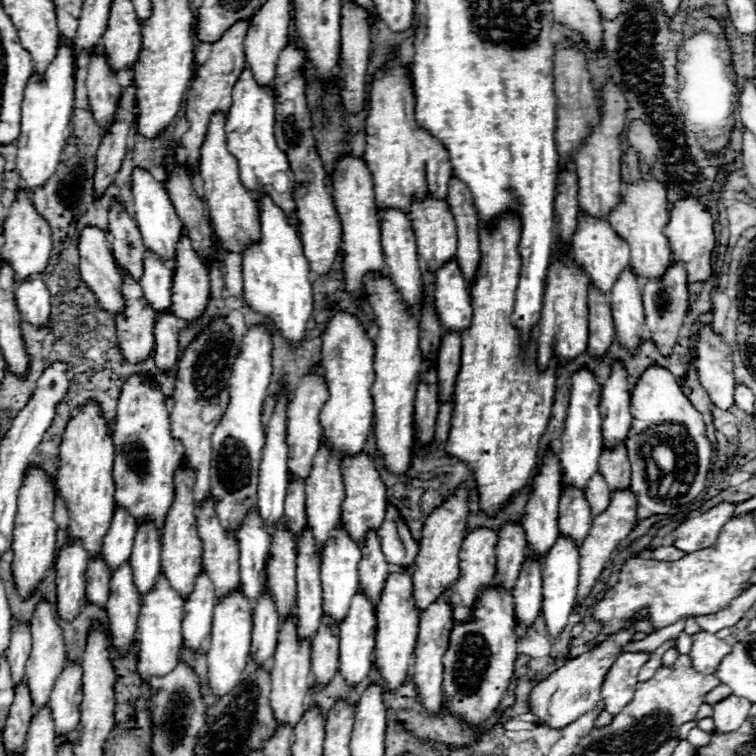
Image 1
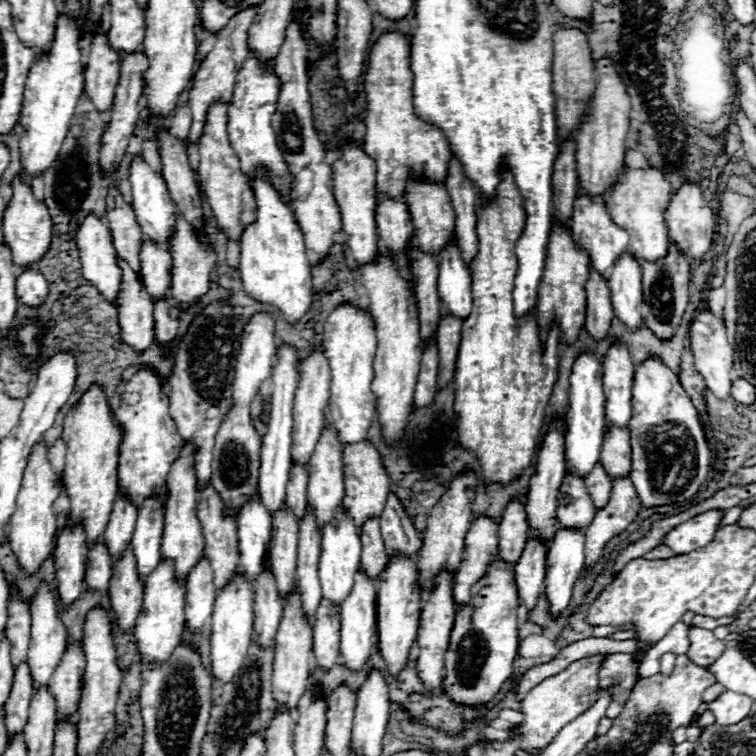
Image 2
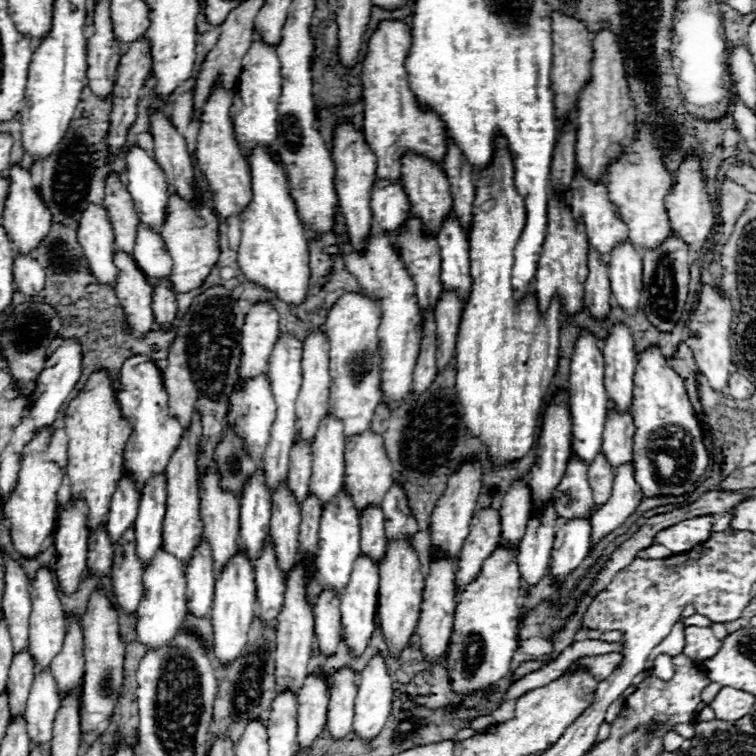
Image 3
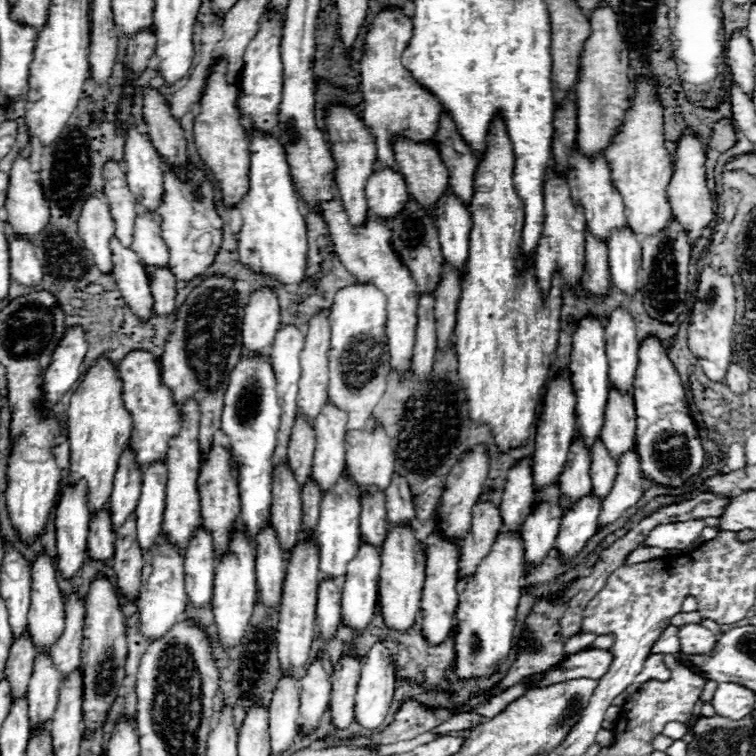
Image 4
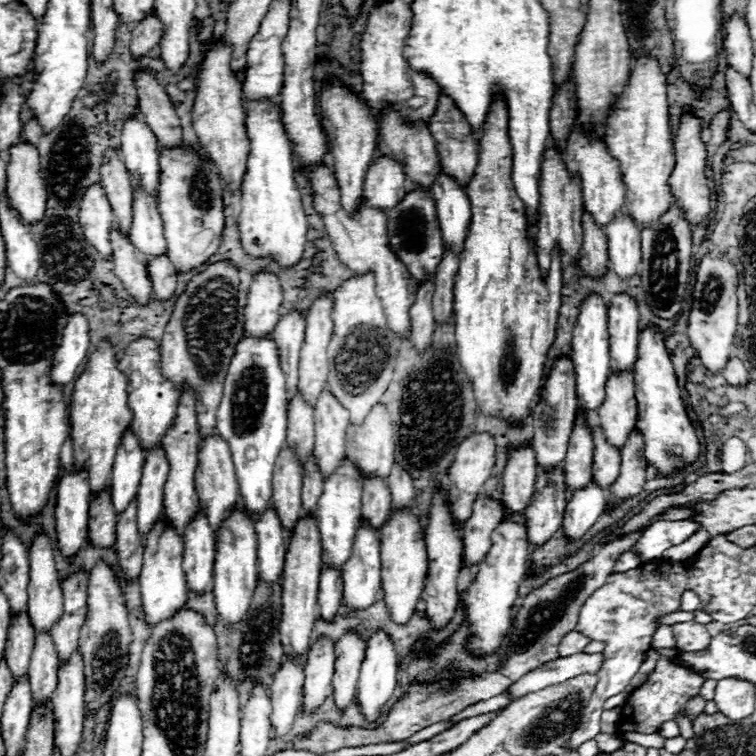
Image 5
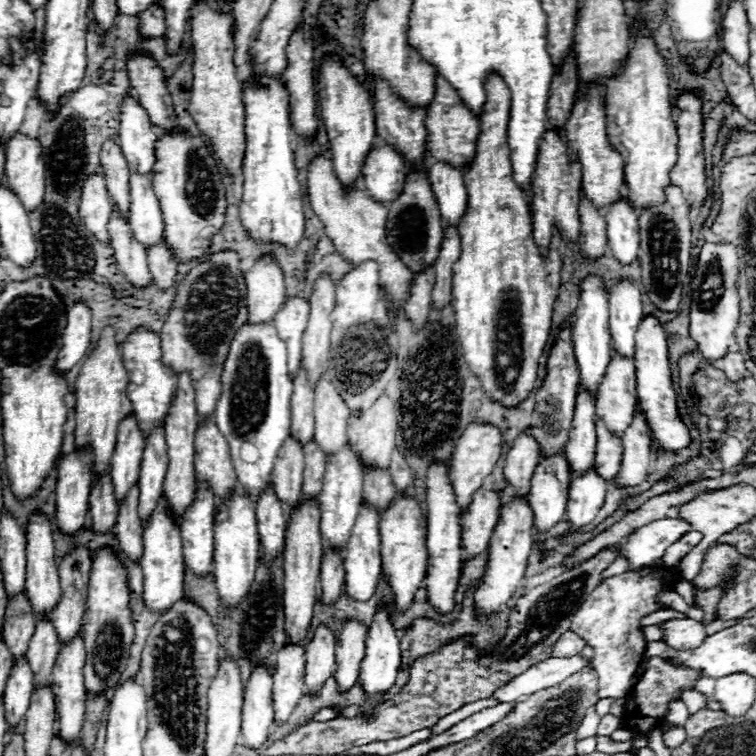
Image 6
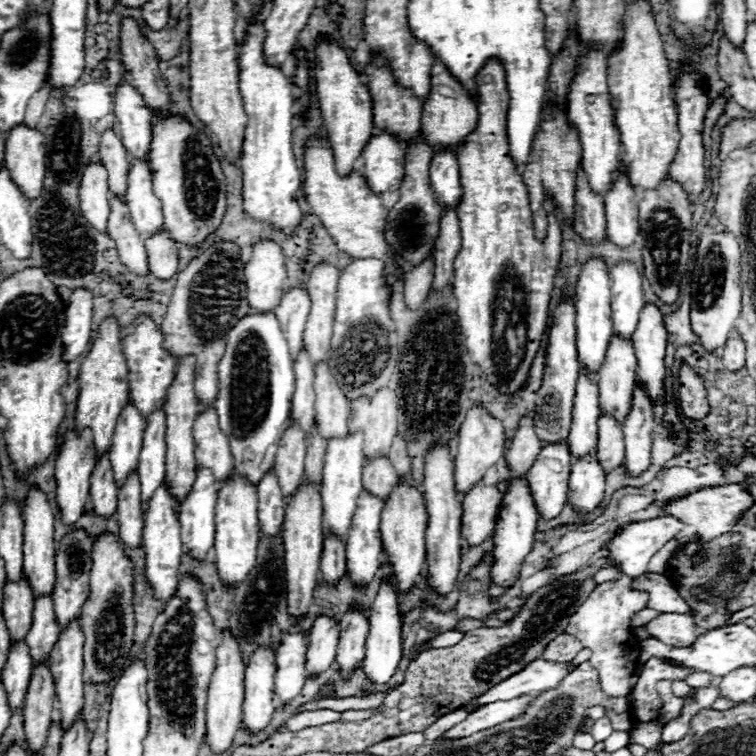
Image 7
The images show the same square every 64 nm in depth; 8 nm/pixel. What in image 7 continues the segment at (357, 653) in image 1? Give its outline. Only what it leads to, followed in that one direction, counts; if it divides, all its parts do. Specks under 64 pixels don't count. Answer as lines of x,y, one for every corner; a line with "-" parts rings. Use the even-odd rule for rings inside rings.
362,490
358,496
352,526
346,536
346,570
358,584
368,584
374,572
380,568
382,534
380,534
380,512
384,500

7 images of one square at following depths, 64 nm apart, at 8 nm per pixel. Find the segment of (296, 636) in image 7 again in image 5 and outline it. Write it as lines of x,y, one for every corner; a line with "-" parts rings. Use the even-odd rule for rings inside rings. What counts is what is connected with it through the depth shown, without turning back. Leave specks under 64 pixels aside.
284,656
280,670
270,686
272,726
282,736
290,730
292,720
304,700
304,666
298,656

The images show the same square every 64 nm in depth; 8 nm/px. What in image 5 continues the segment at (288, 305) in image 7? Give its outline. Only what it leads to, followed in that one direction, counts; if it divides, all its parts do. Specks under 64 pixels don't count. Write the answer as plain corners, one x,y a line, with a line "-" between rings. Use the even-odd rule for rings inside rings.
290,310
288,314
280,316
274,328
274,340
278,340
280,346
282,372
286,372
290,398
294,396
298,384
298,362
300,362
300,346
304,342
304,330
306,330
306,318
298,310

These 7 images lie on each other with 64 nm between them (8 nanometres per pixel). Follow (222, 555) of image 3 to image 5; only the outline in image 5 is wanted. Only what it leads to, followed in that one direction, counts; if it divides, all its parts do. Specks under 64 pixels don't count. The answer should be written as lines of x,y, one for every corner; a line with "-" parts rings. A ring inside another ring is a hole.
208,434
202,438
200,448
198,448
198,472
196,472
196,488
200,496
200,506
206,508
210,526
216,530
218,524
222,522
224,514
238,504
238,480
234,474
234,464
230,456
228,442
222,440
218,434

